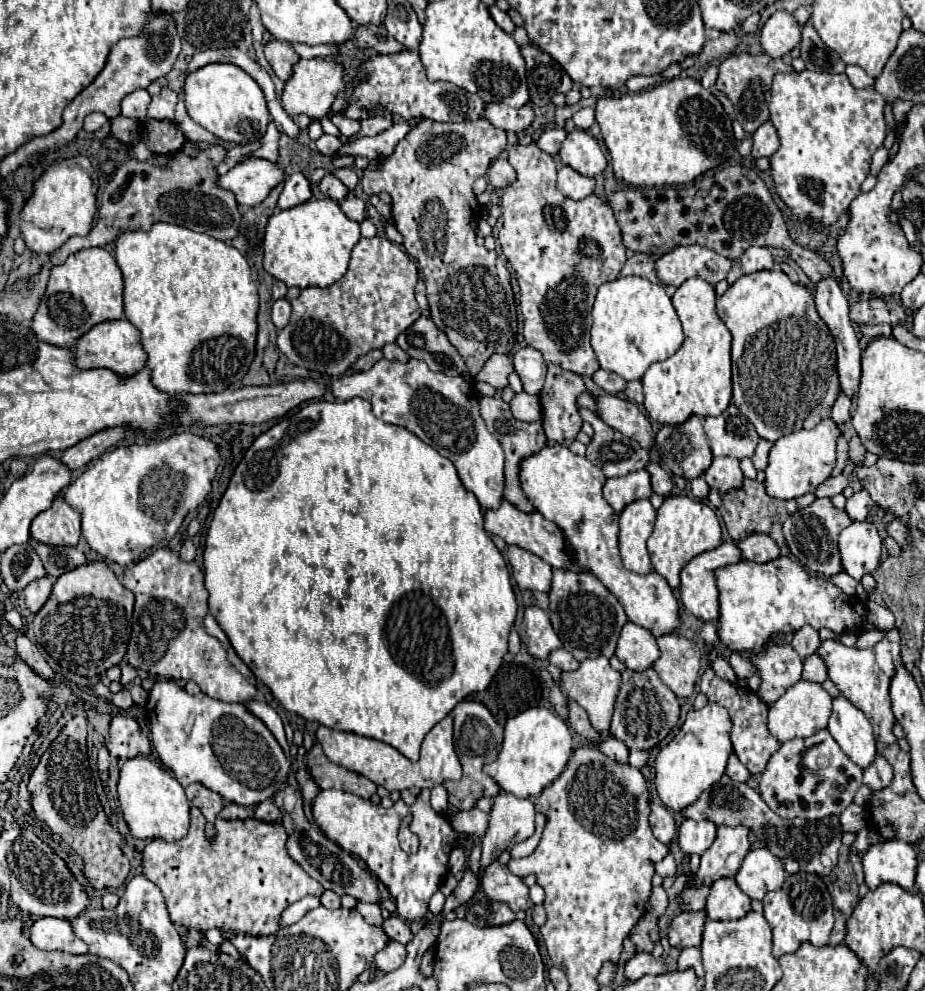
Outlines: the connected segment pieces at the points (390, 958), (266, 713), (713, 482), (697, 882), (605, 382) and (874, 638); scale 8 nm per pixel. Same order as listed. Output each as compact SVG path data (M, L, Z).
M390 941L388 947L384 951L380 951L376 955L376 967L384 973L390 973L390 971L396 971L402 963L404 963L404 955L406 955L406 949L402 943L396 943L396 941Z
M246 701L244 707L246 707L250 713L258 715L258 719L262 719L262 721L266 723L266 727L270 727L272 735L278 739L278 743L280 743L280 747L282 747L285 755L290 757L290 746L286 737L284 737L282 719L278 717L278 713L276 713L270 705L266 705L266 703L262 703L262 701Z
M714 457L712 465L704 473L704 479L706 479L706 483L710 487L714 487L718 493L724 495L726 491L742 487L744 475L742 475L738 459L732 459L732 457Z
M718 827L718 837L712 847L702 855L700 869L694 873L694 887L710 887L714 881L722 877L734 877L740 869L746 853L750 849L748 843L748 827Z
M598 369L598 371L592 375L592 381L594 381L598 387L602 387L606 393L612 393L612 395L620 393L620 391L624 389L624 385L626 385L626 381L624 381L620 375L610 373L610 371L604 371L604 369Z
M864 631L860 637L858 637L858 641L856 641L856 649L870 649L870 647L874 647L880 639L884 637L884 633L880 631Z

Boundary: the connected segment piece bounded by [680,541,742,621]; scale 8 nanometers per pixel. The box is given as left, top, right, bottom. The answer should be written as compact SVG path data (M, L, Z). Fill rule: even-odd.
M736 541L722 543L722 545L718 545L716 549L704 551L702 555L694 557L694 559L682 569L682 573L680 573L680 575L682 575L682 589L680 589L680 593L682 593L682 603L684 603L684 607L686 607L692 615L696 615L696 617L700 617L700 619L704 619L704 621L718 621L718 617L720 617L720 607L718 607L718 589L716 589L714 571L716 571L718 567L734 565L734 563L738 563L740 559L742 559L742 551L740 551L740 547L738 547Z

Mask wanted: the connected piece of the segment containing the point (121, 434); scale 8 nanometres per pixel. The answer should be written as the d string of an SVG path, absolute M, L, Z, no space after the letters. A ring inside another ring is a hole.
M114 427L114 429L104 429L84 441L80 441L78 445L70 447L64 451L64 455L60 457L60 461L70 467L70 471L78 471L82 469L86 463L90 463L92 459L100 457L104 451L108 451L110 447L114 447L120 439L124 439L128 435L126 429L122 427Z

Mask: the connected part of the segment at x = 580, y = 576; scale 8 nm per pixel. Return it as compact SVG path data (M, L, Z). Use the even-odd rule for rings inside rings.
M554 569L550 589L550 621L564 649L572 653L574 659L582 661L594 659L598 655L612 657L618 635L628 617L622 603L618 603L618 599L592 573Z

